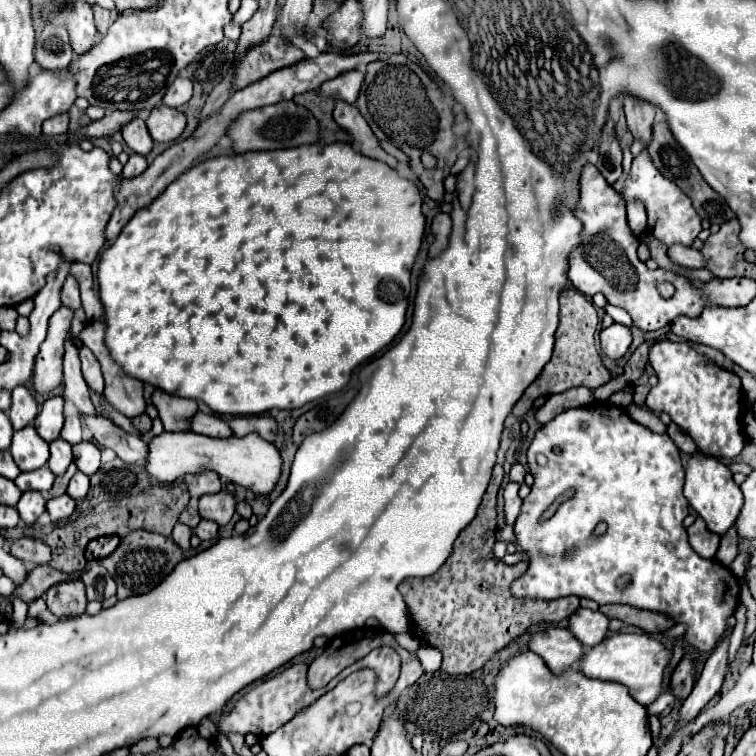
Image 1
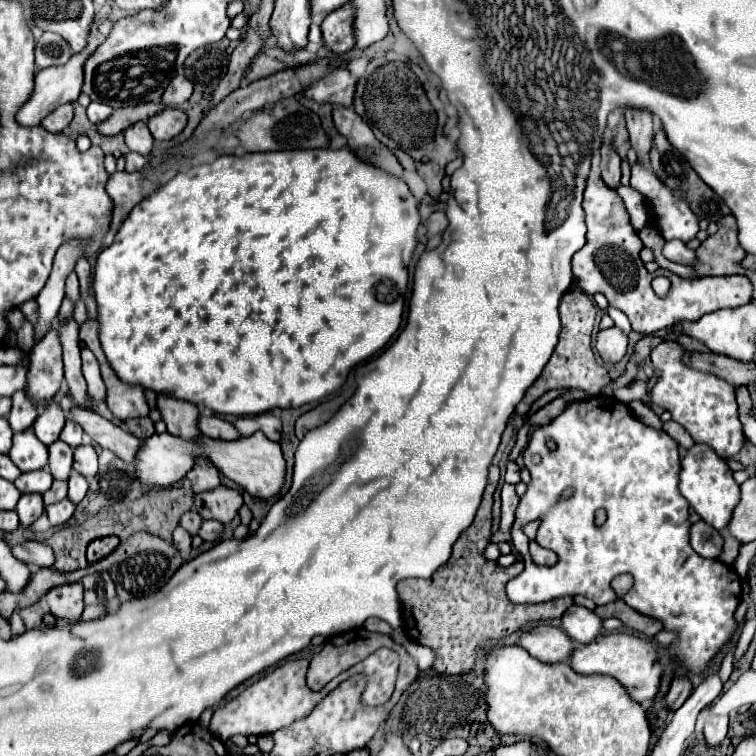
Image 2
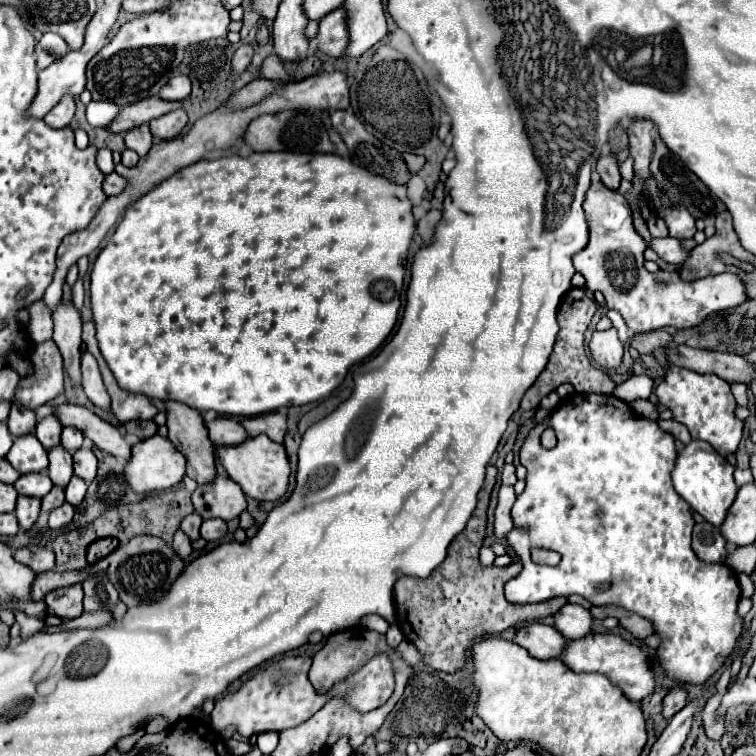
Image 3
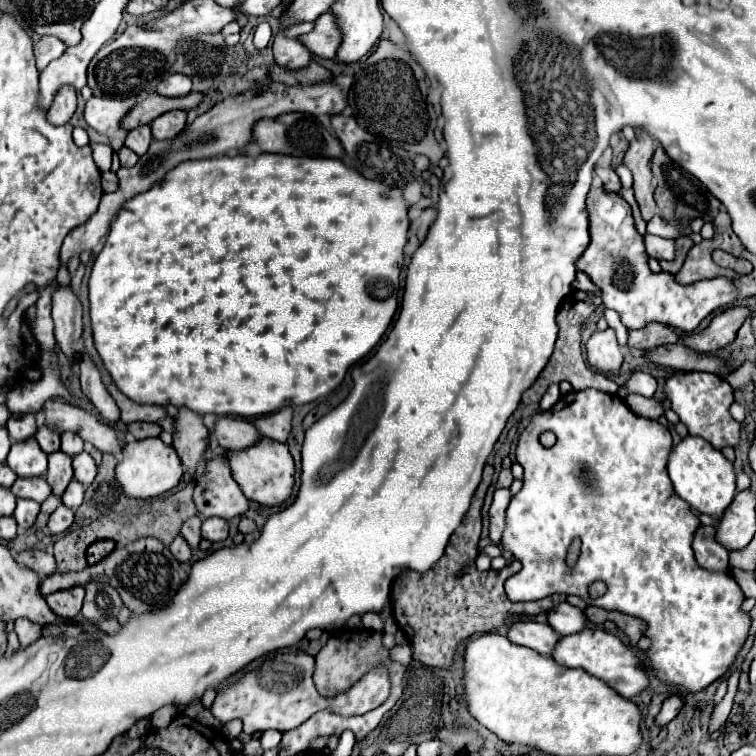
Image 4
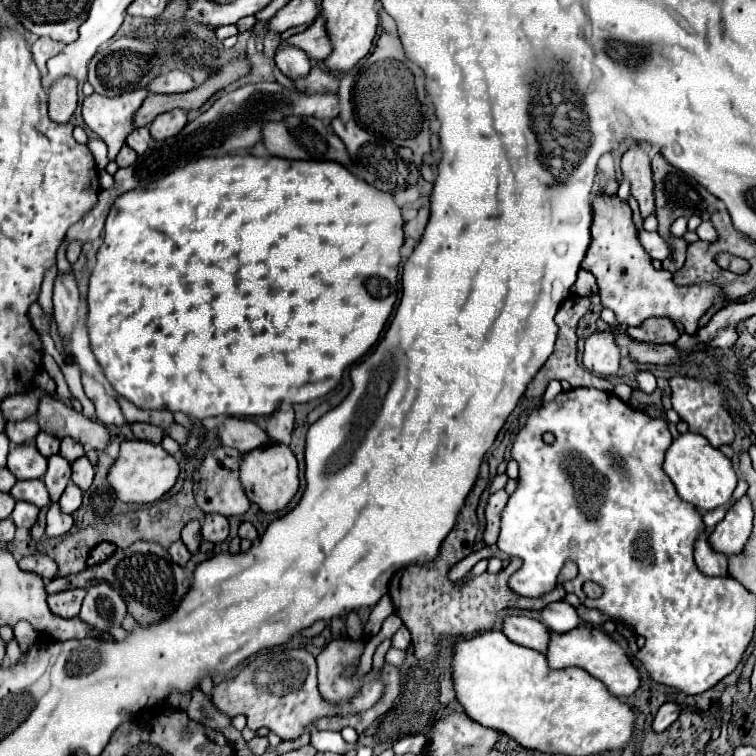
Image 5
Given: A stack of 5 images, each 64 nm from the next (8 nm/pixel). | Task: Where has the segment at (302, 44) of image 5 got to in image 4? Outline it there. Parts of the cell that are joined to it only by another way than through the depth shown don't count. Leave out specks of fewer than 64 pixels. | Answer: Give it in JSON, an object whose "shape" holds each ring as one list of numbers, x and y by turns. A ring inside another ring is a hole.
{"shape":[[326,12,322,14,316,24,314,24,314,30,310,34,304,34,300,36,302,44,308,46,308,50,320,58,334,58,338,48,340,48,340,42,342,42,342,32,336,24,336,18,334,14]]}

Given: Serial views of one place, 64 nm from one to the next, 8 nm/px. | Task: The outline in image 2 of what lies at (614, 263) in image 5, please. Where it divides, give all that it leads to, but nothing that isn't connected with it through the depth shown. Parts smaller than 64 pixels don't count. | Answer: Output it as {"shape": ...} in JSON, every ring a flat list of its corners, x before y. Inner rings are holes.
{"shape":[[590,170,586,178,582,208,586,212,588,232,584,248,580,248,572,256,574,284,590,296,596,292,604,294,610,306,622,310,630,318,632,330,640,334,654,334,662,328,676,326,680,320,698,320,708,312,744,306,752,300,752,282,746,276,708,276,686,280,662,268,648,272,644,268,644,262,640,260,640,250,644,248,644,244,630,224,622,198,614,188,608,188,604,184,600,172,596,170],[656,276,666,276,672,282,670,294,666,298,658,298,650,286]]}

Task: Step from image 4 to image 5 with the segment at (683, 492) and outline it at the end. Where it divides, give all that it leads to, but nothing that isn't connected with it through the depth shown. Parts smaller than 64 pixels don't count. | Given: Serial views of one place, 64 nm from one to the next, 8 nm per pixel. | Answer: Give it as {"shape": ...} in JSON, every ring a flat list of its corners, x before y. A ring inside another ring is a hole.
{"shape":[[694,432,680,434,680,438,672,442,666,452,664,472,674,482,676,492,682,496,682,500,694,504,698,510,704,512,714,510,718,506,726,506,732,500,732,492,736,488,736,474,732,462,718,448,710,446,704,436]]}

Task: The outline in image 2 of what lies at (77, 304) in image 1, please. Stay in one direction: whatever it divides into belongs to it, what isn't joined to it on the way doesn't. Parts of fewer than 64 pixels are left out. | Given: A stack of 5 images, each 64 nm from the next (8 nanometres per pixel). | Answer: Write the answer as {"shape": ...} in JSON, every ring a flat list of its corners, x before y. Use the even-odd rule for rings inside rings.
{"shape":[[72,272,66,280,66,296,72,300,72,304,78,300,80,296,80,290,78,290,78,276]]}

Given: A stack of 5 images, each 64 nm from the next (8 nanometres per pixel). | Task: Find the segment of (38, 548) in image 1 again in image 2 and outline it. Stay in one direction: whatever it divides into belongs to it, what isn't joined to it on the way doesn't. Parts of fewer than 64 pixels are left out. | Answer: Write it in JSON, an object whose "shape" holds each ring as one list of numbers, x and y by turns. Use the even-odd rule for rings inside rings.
{"shape":[[22,542,12,546,12,554,26,562,26,564,36,564,38,568,46,568,54,564,54,554,52,548,44,542]]}

